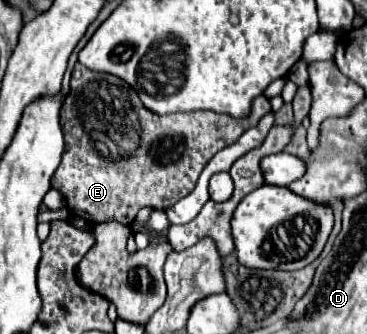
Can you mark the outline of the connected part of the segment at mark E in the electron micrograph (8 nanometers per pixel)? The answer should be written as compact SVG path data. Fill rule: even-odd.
M75 64L71 90L59 114L65 134L65 152L59 168L51 178L51 186L63 192L65 206L71 214L81 216L93 224L115 220L123 226L129 226L141 208L149 206L167 210L169 206L185 198L195 188L205 164L219 150L233 144L245 130L257 126L257 122L269 112L269 100L265 96L259 96L251 104L251 114L247 114L247 118L231 118L229 114L215 114L207 110L159 116L141 104L137 92L125 80Z

